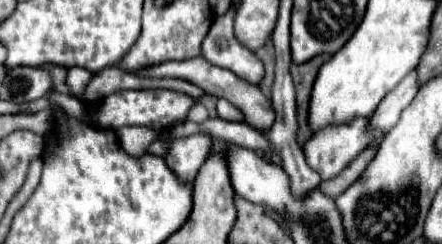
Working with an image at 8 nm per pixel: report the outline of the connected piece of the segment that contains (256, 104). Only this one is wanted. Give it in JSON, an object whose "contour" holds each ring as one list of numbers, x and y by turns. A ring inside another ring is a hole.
{"contour":[[195,57,195,59,189,59,189,61,169,61,165,65,153,65,153,69,137,69,139,77,159,77,159,79,165,79,165,77,173,77,173,79,185,79,185,81,193,81,193,85,199,85,205,93,209,95,215,95,215,97,225,97,229,103,233,103,235,107,239,107,245,115,245,121,255,127,255,129,261,129,261,131,267,131,273,121,275,121,275,113,273,113,273,105,271,101,261,93,259,87,255,85,249,85,249,81,243,81,241,77,237,77,235,73,227,71,227,69,221,69,217,65,211,65,209,61,205,61,203,57]]}

